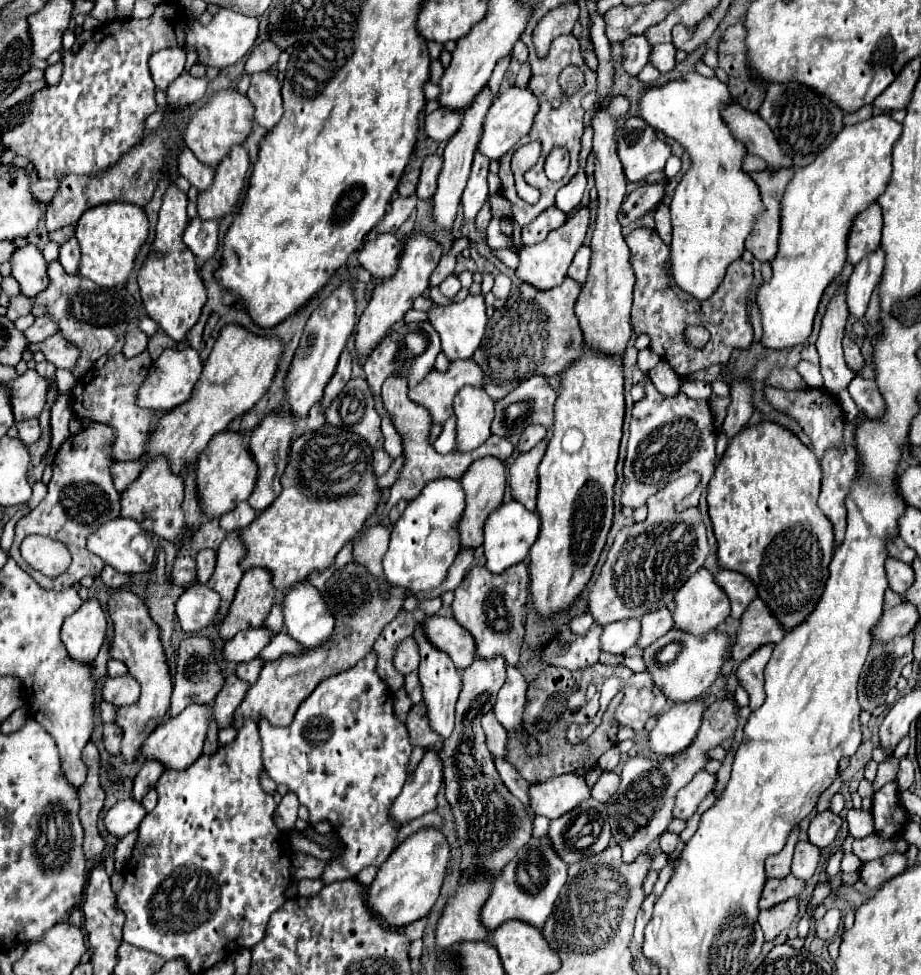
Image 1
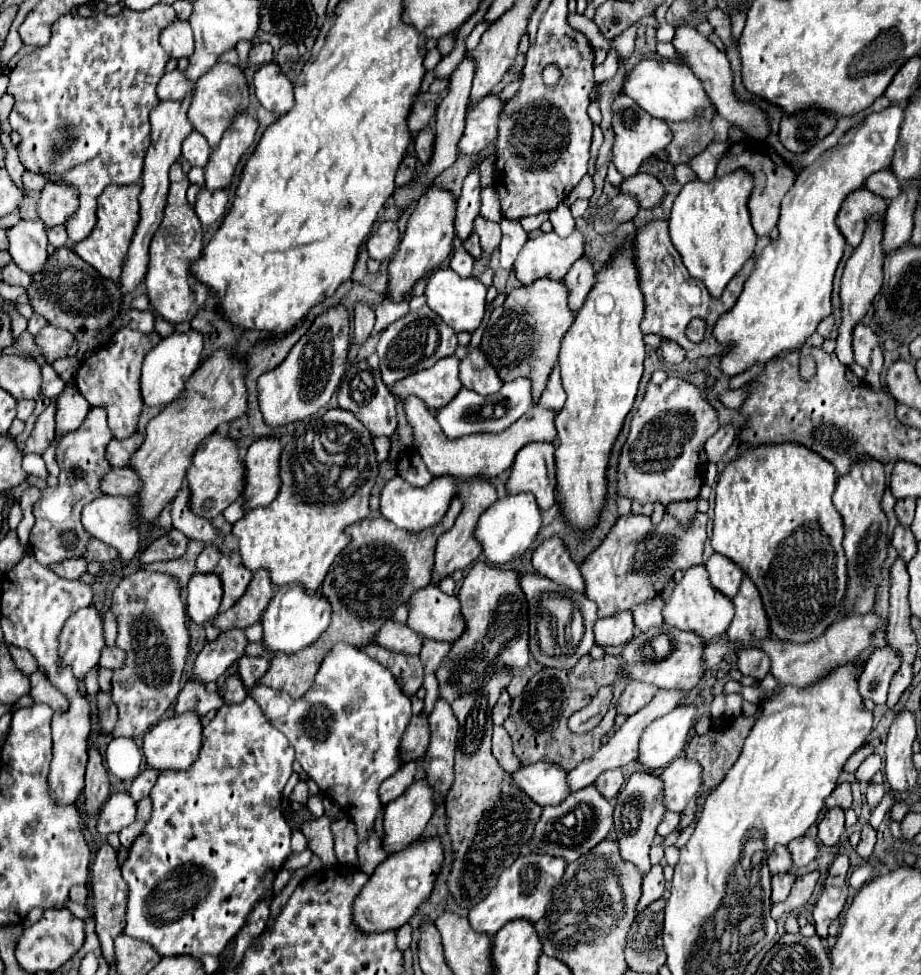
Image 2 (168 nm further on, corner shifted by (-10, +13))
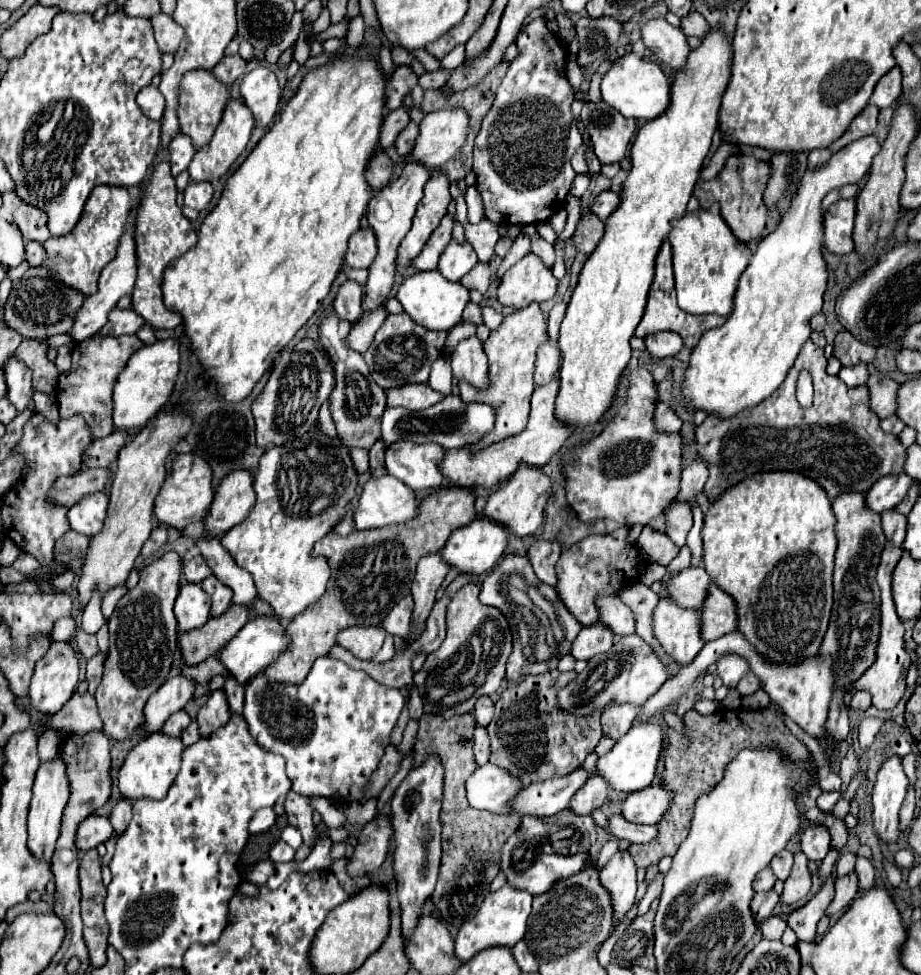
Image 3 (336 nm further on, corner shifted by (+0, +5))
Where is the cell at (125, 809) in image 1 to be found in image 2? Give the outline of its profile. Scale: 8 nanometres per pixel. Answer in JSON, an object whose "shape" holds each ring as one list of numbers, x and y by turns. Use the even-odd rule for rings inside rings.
{"shape":[[115,793,101,807,97,817,97,831,103,835,119,833,123,827,131,825,137,815,137,803,127,793]]}

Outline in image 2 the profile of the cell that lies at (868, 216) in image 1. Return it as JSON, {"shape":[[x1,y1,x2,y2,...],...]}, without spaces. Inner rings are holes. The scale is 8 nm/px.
{"shape":[[857,189,849,193,849,197,843,201,837,217,837,225,841,225,841,233,845,235,845,241,851,247,857,247,867,229,867,221,871,217,885,213,887,213,887,201,881,195,869,189]]}

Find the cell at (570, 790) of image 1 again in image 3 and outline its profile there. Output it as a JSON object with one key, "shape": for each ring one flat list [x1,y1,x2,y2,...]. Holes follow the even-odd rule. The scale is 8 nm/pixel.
{"shape":[[491,763,477,767,475,773,471,773,471,777,465,781,469,805,491,813,507,813,507,803,519,791,521,791,519,781]]}

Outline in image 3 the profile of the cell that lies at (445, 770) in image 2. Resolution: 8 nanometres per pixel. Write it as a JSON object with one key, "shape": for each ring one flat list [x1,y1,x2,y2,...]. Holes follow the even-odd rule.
{"shape":[[429,757,421,767,411,769,391,799,391,829,393,829,393,871,397,895,401,903,403,935,409,937,417,925,425,899,433,893,439,861,441,861,441,797,443,797,443,765,437,757]]}

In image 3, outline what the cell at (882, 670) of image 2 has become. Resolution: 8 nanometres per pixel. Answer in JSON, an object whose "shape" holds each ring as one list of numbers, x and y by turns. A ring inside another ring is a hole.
{"shape":[[857,691,849,703,849,709,855,709,855,711,865,711,867,707,871,705,871,695,865,693,865,691]]}

